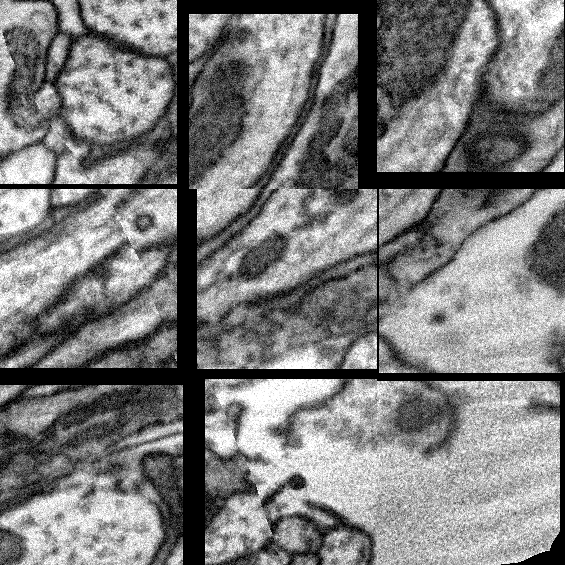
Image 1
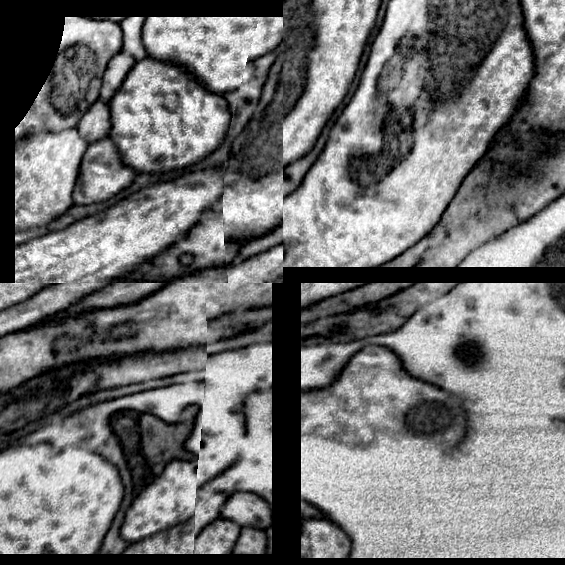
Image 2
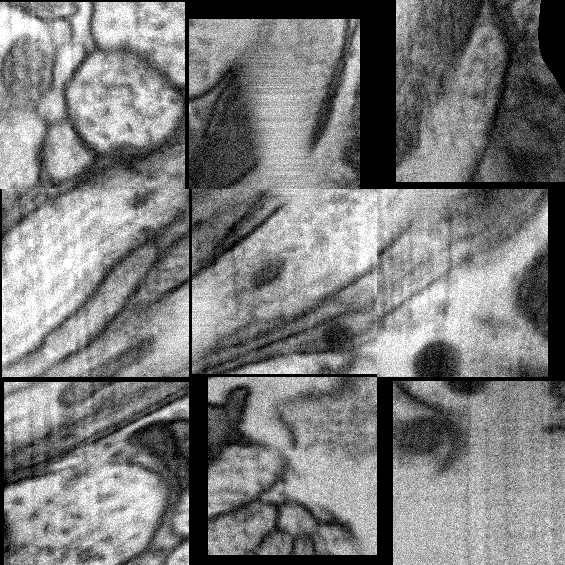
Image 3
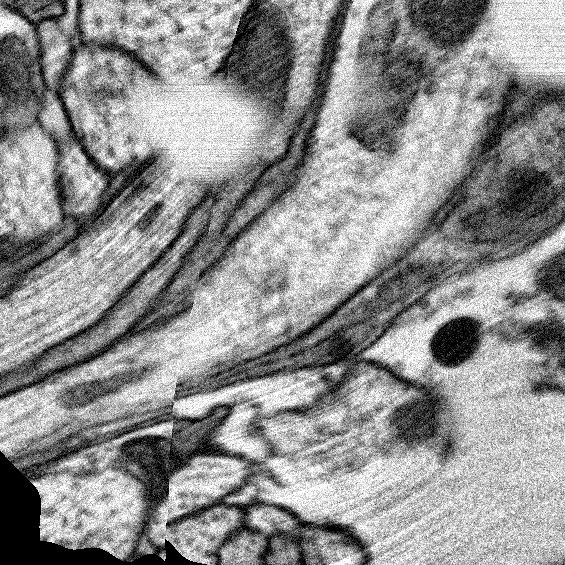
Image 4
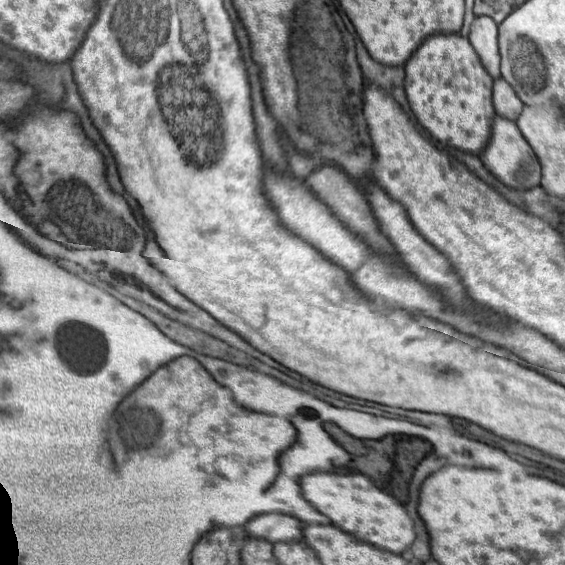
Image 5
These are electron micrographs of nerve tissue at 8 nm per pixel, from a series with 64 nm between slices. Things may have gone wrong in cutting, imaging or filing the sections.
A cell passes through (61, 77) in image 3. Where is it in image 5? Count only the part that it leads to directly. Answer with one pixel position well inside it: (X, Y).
(483, 37)

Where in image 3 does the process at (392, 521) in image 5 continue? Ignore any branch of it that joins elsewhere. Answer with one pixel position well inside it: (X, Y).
(237, 478)

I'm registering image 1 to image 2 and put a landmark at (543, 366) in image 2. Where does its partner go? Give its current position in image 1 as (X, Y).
(522, 340)

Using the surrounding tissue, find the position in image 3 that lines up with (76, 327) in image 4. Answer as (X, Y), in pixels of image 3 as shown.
(75, 302)

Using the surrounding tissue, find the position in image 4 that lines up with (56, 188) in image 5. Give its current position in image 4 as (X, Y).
(543, 180)

